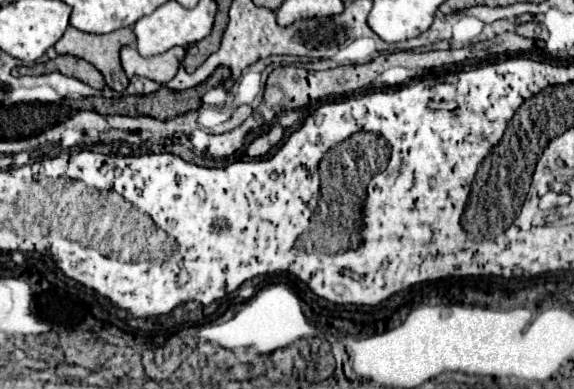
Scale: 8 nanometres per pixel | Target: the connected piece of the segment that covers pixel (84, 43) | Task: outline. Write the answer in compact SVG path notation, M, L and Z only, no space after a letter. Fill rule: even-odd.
M68 27L66 33L58 39L58 43L54 45L56 53L58 55L76 55L80 59L86 59L88 63L92 63L106 79L106 85L112 87L114 91L124 91L128 87L128 77L120 65L120 49L124 45L134 45L136 43L136 35L130 27L122 27L122 29L116 29L112 33L106 33L106 35L92 35L92 33L84 33L84 31L78 31L76 27Z

